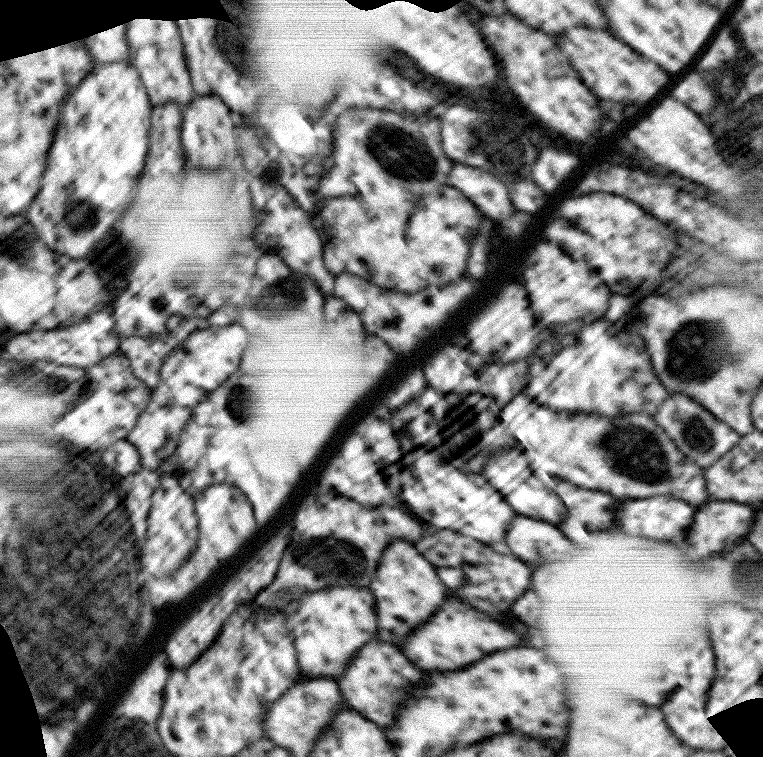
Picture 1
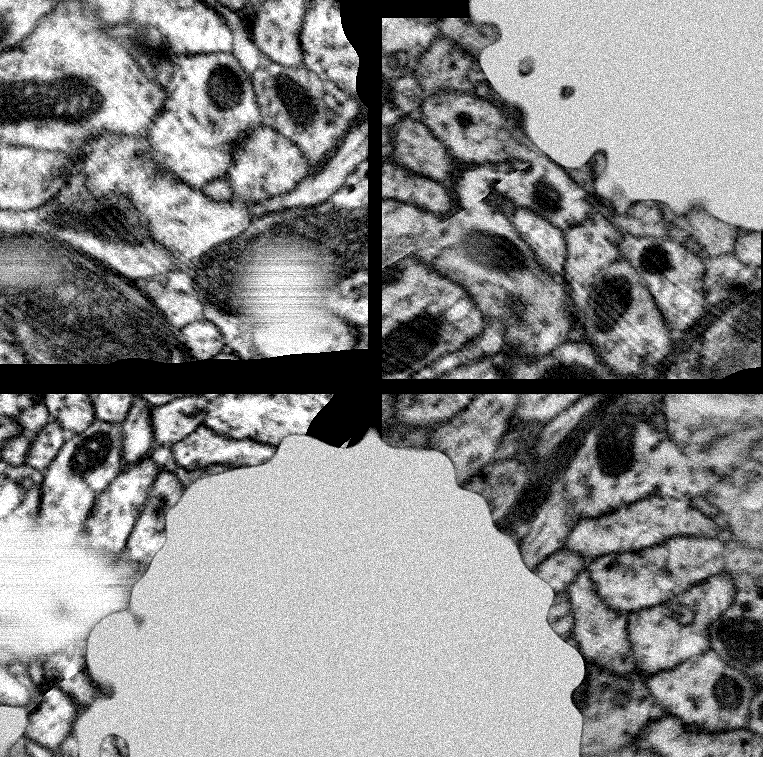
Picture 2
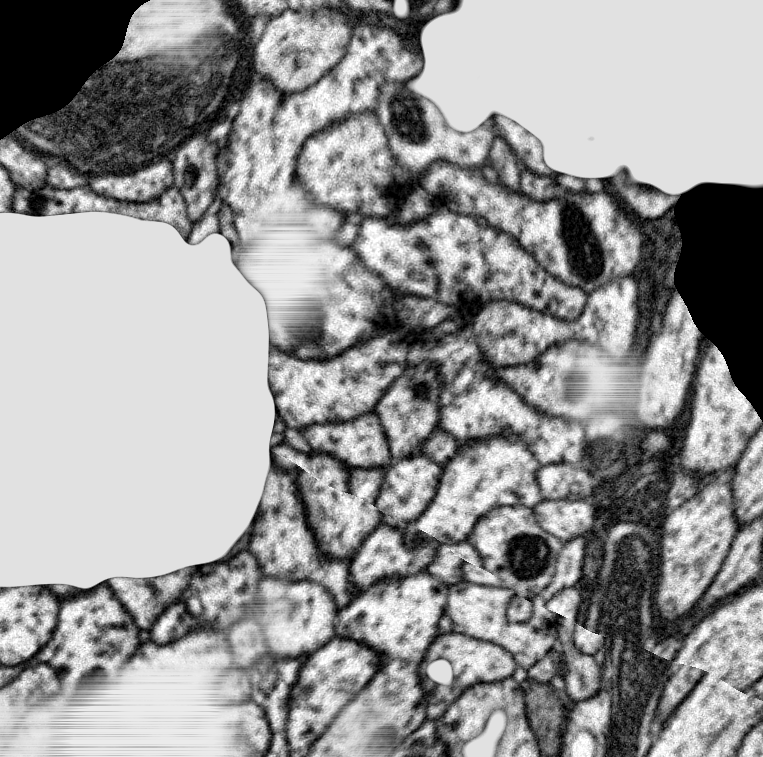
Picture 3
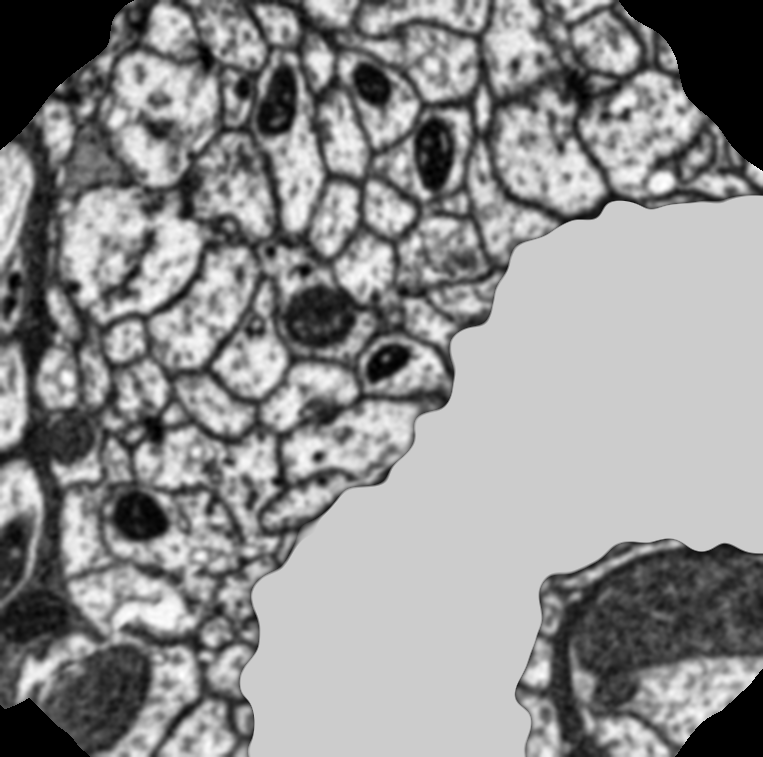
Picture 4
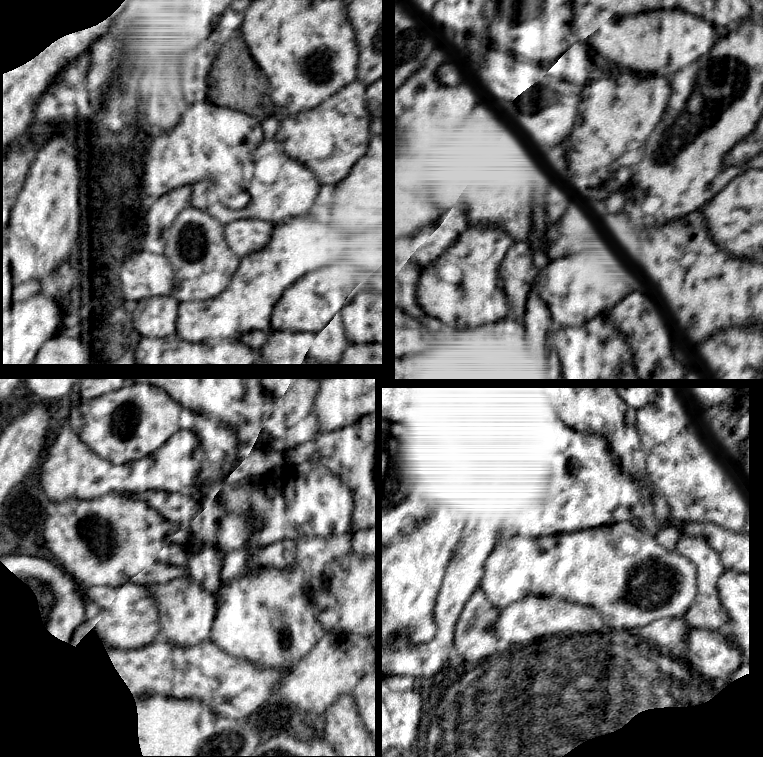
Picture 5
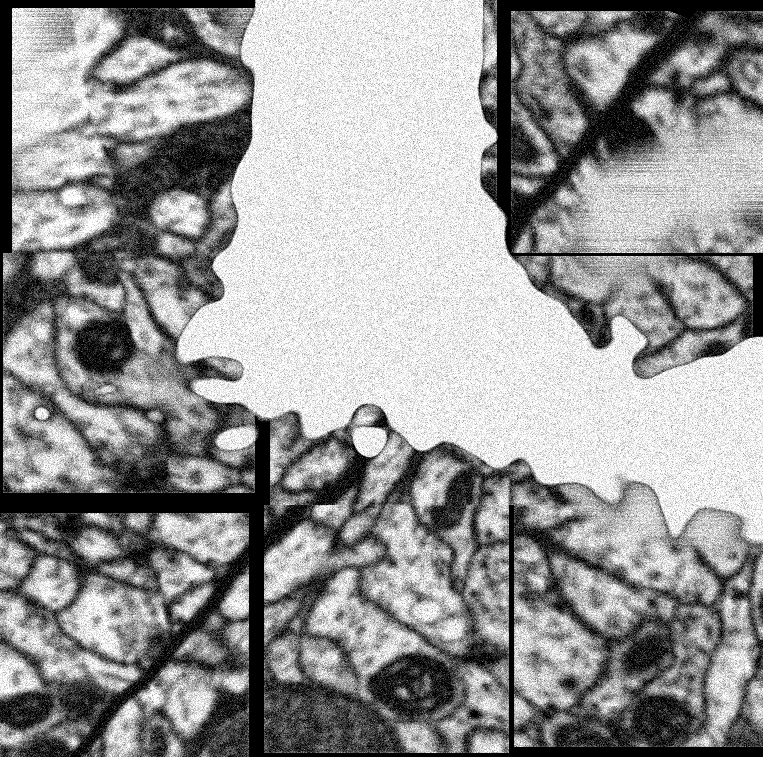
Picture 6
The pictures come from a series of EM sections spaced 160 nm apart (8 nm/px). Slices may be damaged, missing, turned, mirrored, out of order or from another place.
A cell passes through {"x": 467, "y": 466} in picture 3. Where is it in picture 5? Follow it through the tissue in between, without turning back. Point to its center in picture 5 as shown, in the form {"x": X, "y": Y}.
{"x": 300, "y": 245}

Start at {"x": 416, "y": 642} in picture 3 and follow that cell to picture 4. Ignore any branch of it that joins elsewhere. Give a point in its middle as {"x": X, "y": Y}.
{"x": 283, "y": 116}

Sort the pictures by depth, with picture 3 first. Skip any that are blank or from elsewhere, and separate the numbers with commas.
3, 5, 6, 1, 4, 2

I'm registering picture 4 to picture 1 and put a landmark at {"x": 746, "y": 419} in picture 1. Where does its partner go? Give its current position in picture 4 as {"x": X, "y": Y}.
{"x": 205, "y": 60}

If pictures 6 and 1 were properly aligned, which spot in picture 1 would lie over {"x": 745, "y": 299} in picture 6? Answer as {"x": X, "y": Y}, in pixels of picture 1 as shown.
{"x": 709, "y": 744}

